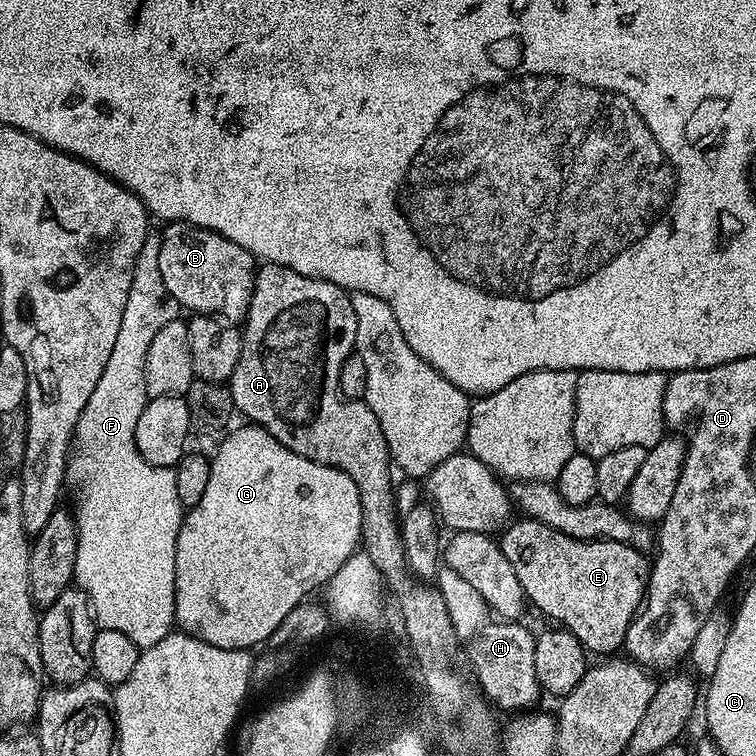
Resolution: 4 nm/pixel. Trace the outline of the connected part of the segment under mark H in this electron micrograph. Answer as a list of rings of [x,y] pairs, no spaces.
[[[445,564],[439,565],[434,582],[437,590],[441,592],[444,604],[446,604],[446,610],[448,610],[448,616],[459,640],[459,645],[465,648],[468,658],[474,666],[477,678],[475,681],[483,695],[489,701],[497,700],[499,706],[506,710],[518,712],[529,709],[526,707],[532,705],[542,694],[534,668],[535,635],[530,634],[522,627],[521,623],[497,617],[486,600],[482,598],[482,594],[478,593],[478,590],[475,590],[474,586],[462,578],[452,567]]]

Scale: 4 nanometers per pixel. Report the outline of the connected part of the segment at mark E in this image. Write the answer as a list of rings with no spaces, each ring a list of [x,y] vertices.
[[[521,519],[517,524],[509,523],[503,529],[504,537],[499,537],[498,543],[502,554],[506,554],[506,558],[514,566],[514,574],[518,574],[518,582],[531,607],[533,604],[538,611],[557,620],[555,623],[572,632],[589,653],[619,653],[624,647],[626,632],[630,630],[632,621],[636,619],[646,600],[650,564],[647,559],[644,561],[645,553],[622,541],[579,540],[552,529],[542,521]]]

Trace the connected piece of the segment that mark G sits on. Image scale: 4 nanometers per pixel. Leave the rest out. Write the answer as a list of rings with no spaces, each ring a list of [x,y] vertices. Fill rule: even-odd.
[[[251,422],[245,423],[245,428],[236,428],[216,448],[216,453],[211,453],[212,469],[210,482],[202,493],[199,502],[184,513],[184,520],[178,530],[178,546],[176,547],[176,619],[179,631],[188,636],[198,638],[210,646],[219,648],[255,649],[255,644],[268,642],[271,635],[278,629],[279,624],[295,607],[304,603],[308,595],[315,588],[323,589],[332,576],[357,551],[362,540],[364,519],[362,506],[358,498],[358,486],[345,472],[331,468],[325,464],[314,462],[302,454],[294,454],[282,442],[278,442],[267,430]]]

